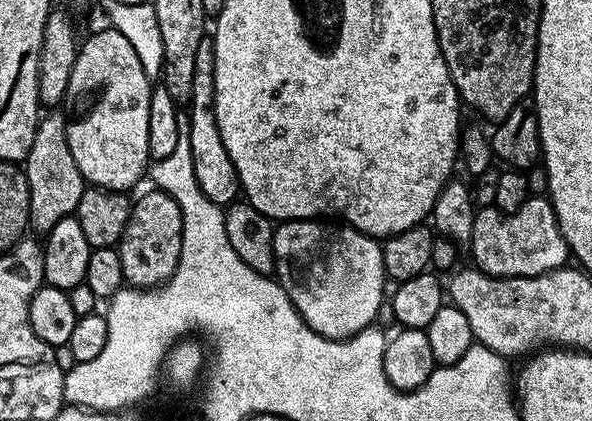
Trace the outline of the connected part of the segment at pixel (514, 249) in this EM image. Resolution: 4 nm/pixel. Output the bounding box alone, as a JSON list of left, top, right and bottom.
[469,196,570,279]

